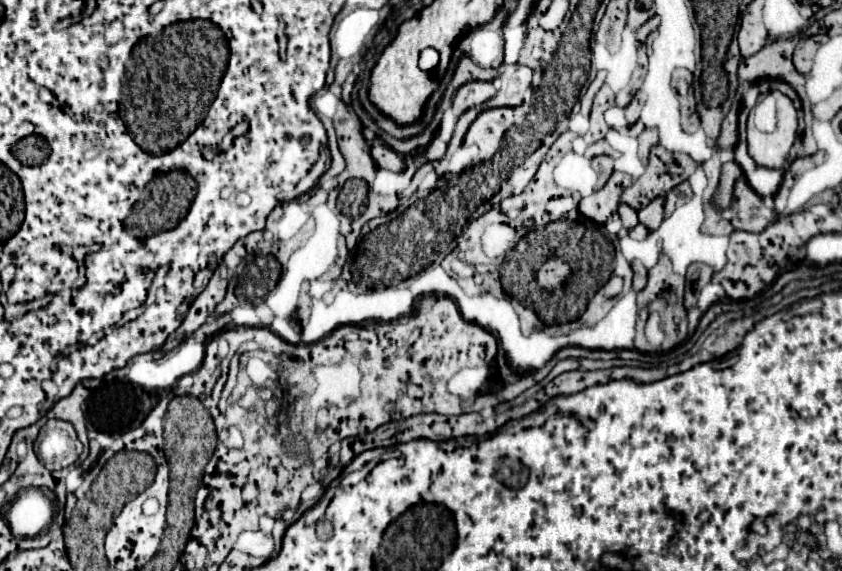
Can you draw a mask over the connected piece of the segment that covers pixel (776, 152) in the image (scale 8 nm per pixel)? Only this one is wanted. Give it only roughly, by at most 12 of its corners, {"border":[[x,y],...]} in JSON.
{"border":[[781,91],[777,127],[751,125],[749,155],[761,167],[783,167],[797,137],[797,111]]}

